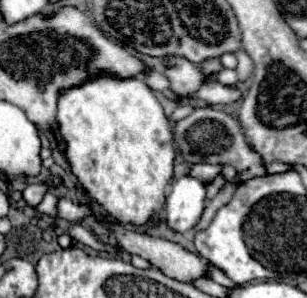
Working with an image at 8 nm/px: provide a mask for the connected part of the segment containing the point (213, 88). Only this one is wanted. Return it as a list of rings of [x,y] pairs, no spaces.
[[[212,81],[212,83],[204,83],[200,87],[200,91],[196,93],[198,99],[204,99],[208,101],[210,105],[218,105],[218,103],[234,103],[242,97],[242,91],[236,89],[236,87],[226,87],[218,81]]]

